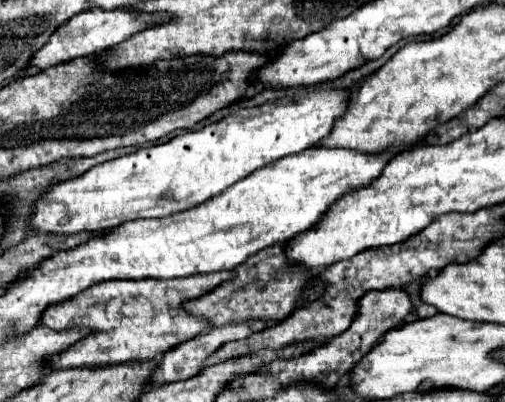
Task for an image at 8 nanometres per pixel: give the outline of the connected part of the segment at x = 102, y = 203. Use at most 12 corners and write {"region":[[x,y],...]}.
{"region":[[334,87],[238,109],[54,185],[30,223],[166,217],[314,147]]}

